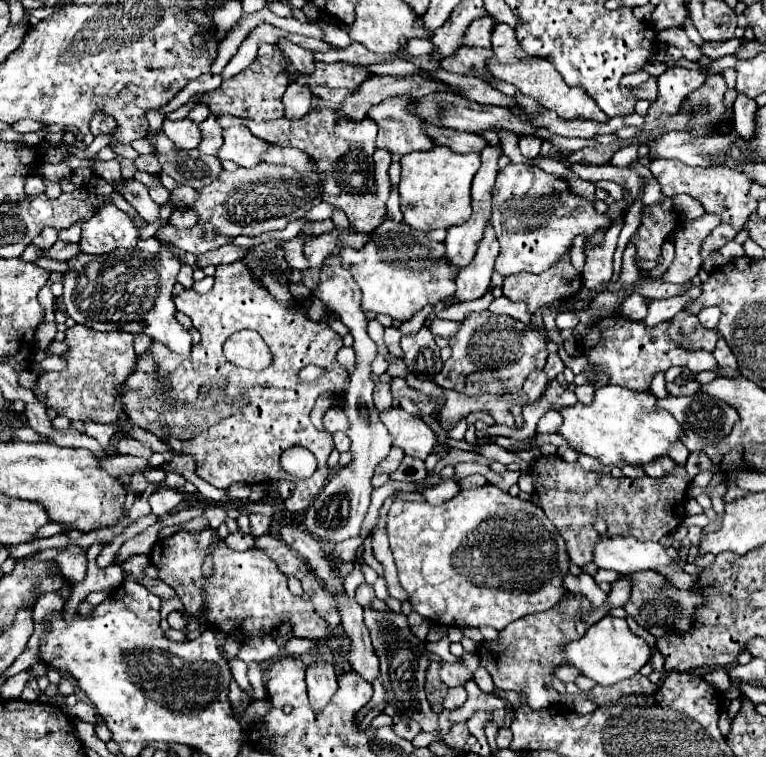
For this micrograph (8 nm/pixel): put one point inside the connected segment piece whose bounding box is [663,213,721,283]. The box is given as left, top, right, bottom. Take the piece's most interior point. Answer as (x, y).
(687, 262)

